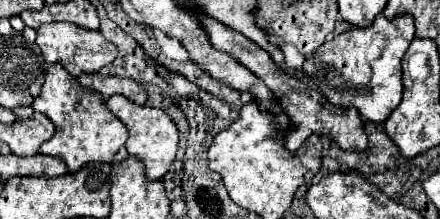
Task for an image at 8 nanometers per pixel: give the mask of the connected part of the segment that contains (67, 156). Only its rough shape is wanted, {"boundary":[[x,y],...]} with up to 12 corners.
{"boundary":[[54,64],[32,108],[56,134],[40,154],[68,172],[112,164],[128,130]]}

